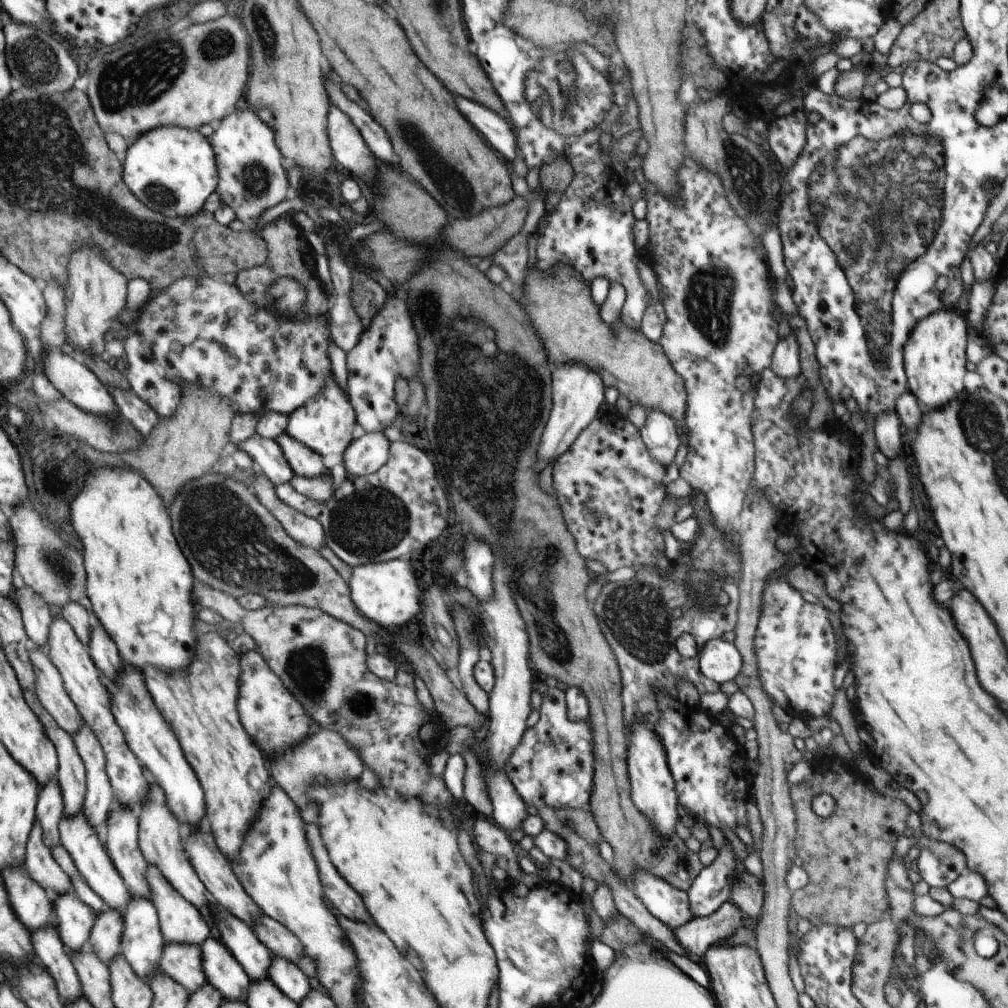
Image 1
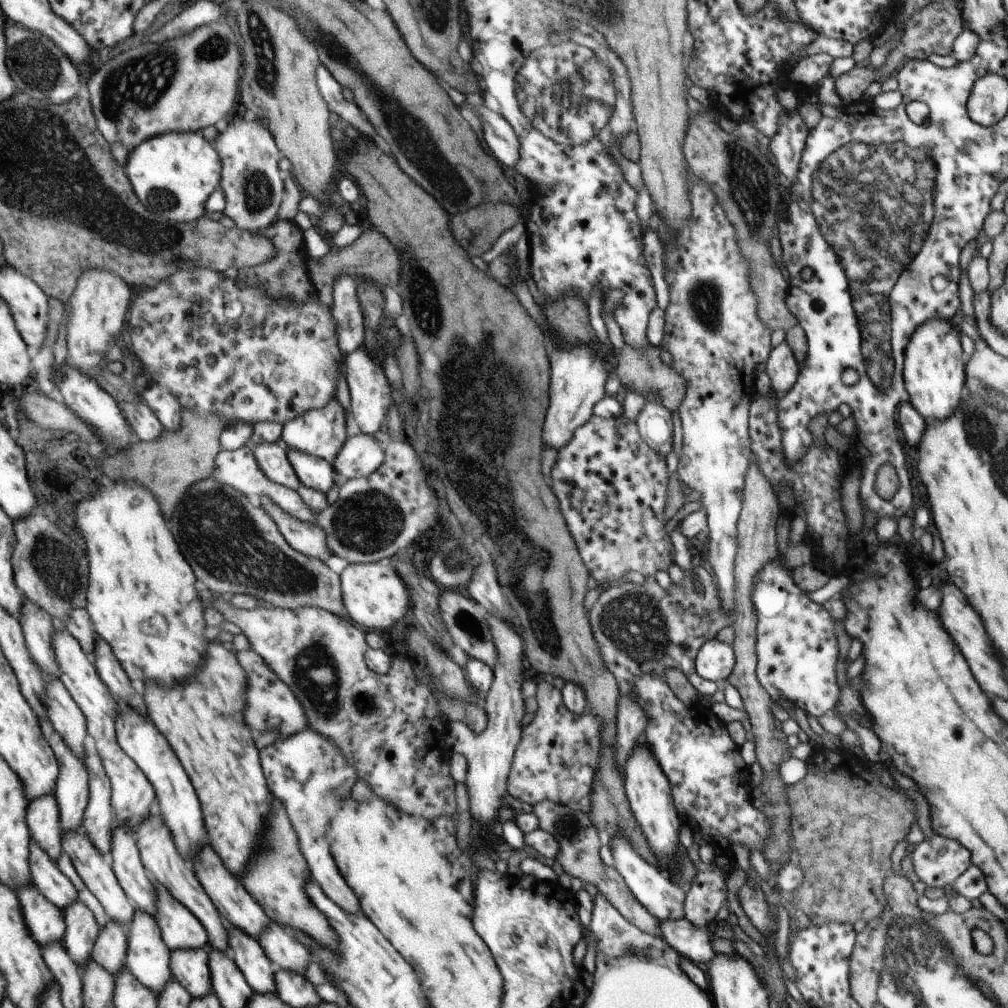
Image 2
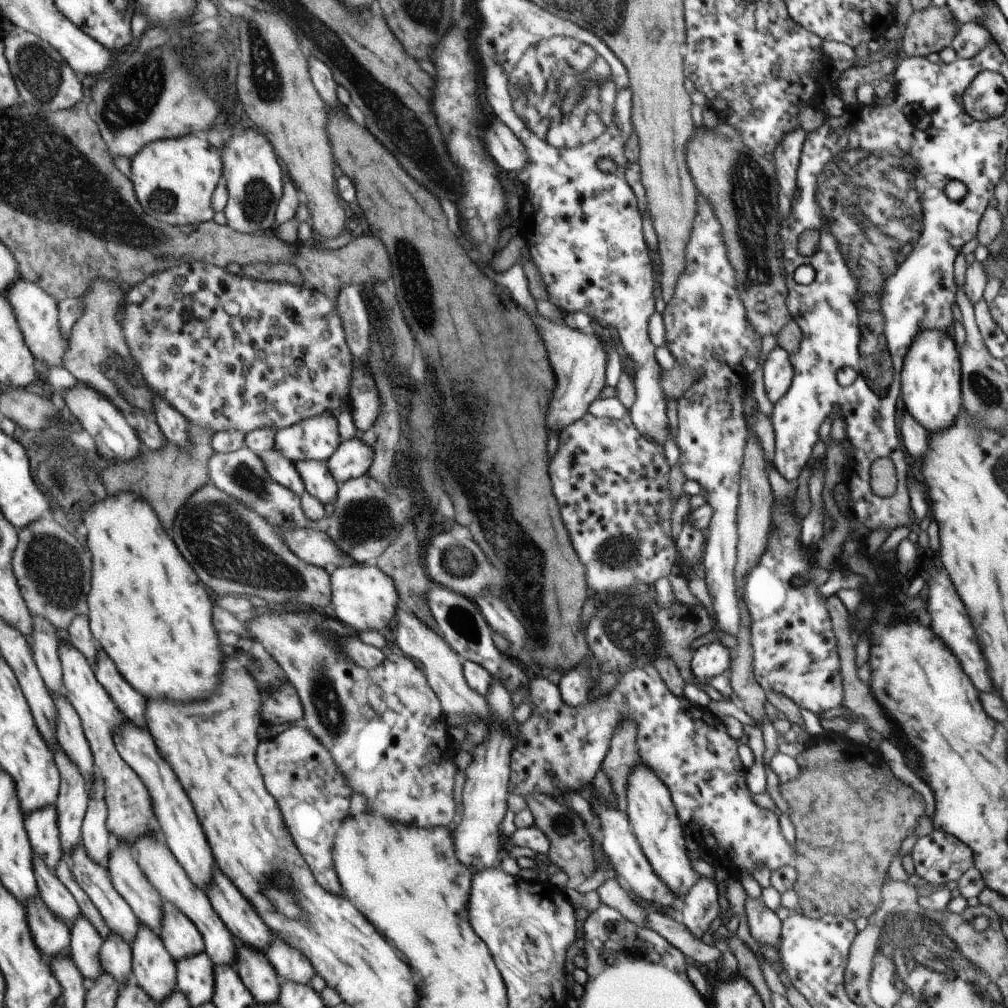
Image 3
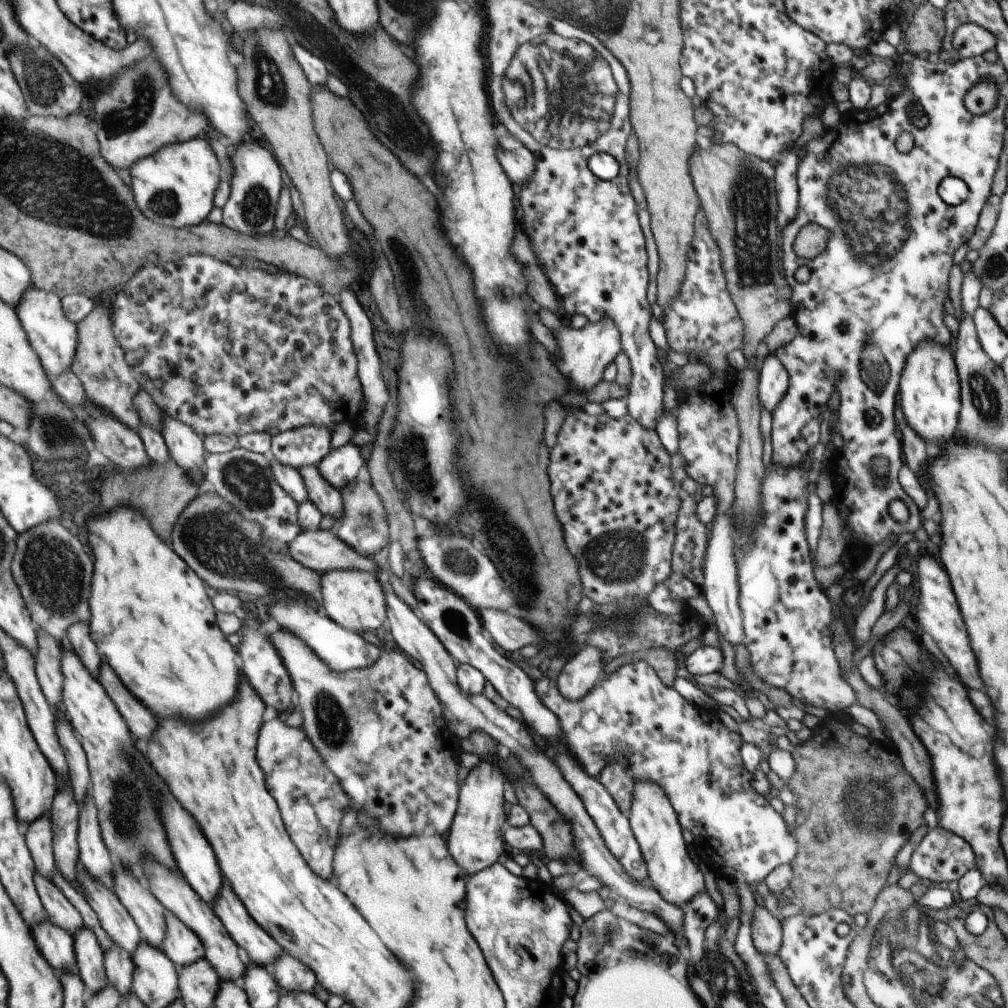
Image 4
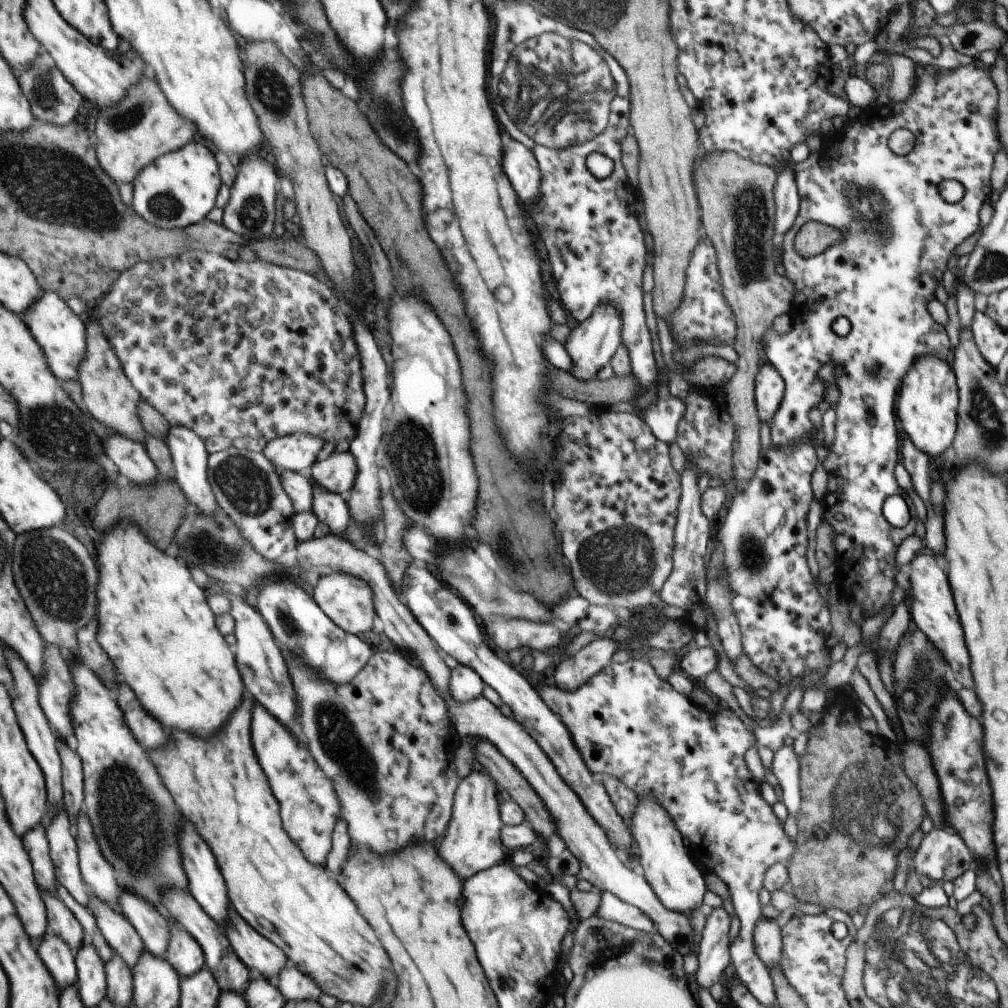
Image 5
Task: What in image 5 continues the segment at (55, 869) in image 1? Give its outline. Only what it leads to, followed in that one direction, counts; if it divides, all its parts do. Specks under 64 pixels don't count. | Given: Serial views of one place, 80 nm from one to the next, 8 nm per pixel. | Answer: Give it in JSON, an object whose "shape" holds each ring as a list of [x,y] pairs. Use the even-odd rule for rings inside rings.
{"shape":[[[41,888],[41,890],[48,908],[49,929],[63,938],[71,946],[76,956],[85,942],[84,926],[57,894],[47,889]]]}

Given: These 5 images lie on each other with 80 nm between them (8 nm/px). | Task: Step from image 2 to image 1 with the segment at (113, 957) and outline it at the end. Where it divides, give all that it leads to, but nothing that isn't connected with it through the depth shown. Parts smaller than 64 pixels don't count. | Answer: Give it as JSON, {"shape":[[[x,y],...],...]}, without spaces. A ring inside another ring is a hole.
{"shape":[[[109,907],[96,916],[92,933],[84,950],[93,951],[103,962],[109,964],[113,957],[121,953],[123,931],[123,912]]]}

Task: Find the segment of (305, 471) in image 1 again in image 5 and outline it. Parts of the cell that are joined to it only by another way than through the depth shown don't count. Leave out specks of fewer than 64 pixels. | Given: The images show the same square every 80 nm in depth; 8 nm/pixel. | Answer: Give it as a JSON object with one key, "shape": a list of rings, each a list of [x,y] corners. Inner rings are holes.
{"shape":[[[311,474],[307,478],[311,480],[314,486],[312,511],[318,516],[321,522],[329,526],[331,533],[346,536],[348,526],[353,519],[348,502],[345,502],[343,496],[340,496],[339,493],[334,493],[328,488],[322,487],[317,481],[313,481]]]}

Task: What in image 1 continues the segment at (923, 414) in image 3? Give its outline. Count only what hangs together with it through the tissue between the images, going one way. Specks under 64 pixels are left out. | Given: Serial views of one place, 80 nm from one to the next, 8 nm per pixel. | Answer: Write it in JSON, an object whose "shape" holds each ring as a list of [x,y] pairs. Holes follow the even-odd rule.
{"shape":[[[941,309],[919,320],[912,328],[904,348],[904,367],[908,390],[923,402],[929,411],[945,407],[961,390],[965,374],[965,320],[959,309]]]}

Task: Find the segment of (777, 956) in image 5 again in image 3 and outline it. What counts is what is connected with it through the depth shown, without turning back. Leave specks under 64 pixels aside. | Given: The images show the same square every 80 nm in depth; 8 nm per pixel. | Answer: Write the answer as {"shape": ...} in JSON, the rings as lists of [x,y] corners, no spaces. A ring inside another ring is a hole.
{"shape":[[[745,897],[744,911],[750,935],[762,945],[775,945],[780,938],[781,921],[777,913],[765,907],[761,898]]]}

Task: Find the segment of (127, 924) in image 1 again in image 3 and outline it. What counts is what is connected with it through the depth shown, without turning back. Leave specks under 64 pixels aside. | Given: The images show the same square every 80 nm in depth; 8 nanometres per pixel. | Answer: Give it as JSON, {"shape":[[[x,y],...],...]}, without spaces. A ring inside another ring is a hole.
{"shape":[[[140,923],[140,930],[131,946],[133,979],[153,1000],[163,1004],[178,989],[177,961],[159,933],[145,923]]]}

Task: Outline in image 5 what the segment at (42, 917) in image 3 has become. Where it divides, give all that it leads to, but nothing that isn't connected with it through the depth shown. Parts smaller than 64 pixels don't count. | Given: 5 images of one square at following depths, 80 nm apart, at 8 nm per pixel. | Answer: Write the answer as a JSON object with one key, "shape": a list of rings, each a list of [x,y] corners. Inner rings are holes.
{"shape":[[[51,930],[36,944],[39,946],[41,958],[53,973],[60,992],[68,986],[78,988],[78,966],[71,946]]]}

